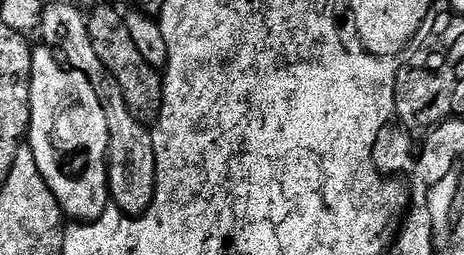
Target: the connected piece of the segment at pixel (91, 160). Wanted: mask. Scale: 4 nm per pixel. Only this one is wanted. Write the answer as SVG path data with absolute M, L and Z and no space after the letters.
M35 46L32 50L31 61L31 125L28 127L26 136L27 146L34 153L38 171L43 180L54 193L55 199L59 201L60 208L67 218L77 222L92 222L104 215L110 206L110 188L108 186L108 164L107 155L110 141L110 129L106 120L105 110L94 87L90 85L89 78L80 71L70 71L70 91L76 91L84 103L84 127L86 127L87 150L84 155L86 159L84 171L74 177L62 171L60 154L55 149L51 140L53 124L55 120L55 102L58 94L58 79L65 75L67 68L61 60L46 47Z

